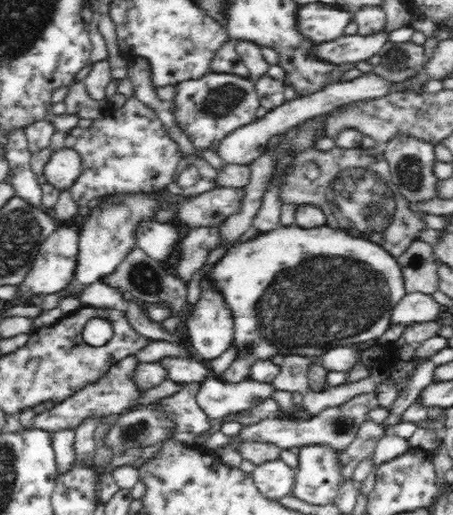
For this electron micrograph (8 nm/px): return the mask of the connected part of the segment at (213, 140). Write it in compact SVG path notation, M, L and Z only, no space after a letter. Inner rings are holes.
M210 71L194 79L178 80L173 86L174 98L167 105L173 115L173 127L186 135L196 150L217 152L224 137L259 119L256 116L260 105L258 94L248 78Z

